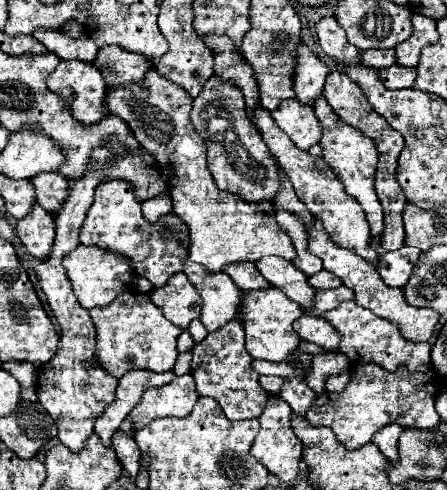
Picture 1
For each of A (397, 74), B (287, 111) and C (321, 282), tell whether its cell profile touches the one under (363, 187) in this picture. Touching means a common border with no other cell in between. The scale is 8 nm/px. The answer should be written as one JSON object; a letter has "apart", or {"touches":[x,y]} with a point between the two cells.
{"A":"apart","B":{"touches":[319,123]},"C":"apart"}

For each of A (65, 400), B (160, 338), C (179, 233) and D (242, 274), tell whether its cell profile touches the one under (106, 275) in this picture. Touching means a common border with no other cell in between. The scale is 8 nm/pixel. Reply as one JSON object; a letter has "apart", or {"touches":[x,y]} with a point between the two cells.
{"A":{"touches":[72,288]},"B":{"touches":[113,299]},"C":{"touches":[114,253]},"D":"apart"}

